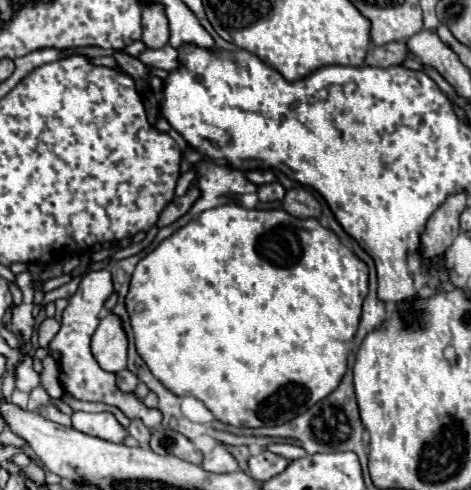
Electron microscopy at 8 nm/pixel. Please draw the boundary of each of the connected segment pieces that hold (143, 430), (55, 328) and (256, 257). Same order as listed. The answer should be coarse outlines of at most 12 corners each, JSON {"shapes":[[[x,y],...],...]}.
{"shapes":[[[138,418],[130,420],[128,432],[144,448],[150,440],[150,430]],[[46,318],[38,332],[38,345],[56,360],[60,354],[49,349],[49,342],[60,330],[60,323]],[[204,210],[126,310],[176,396],[276,426],[334,392],[368,268],[316,218]]]}

